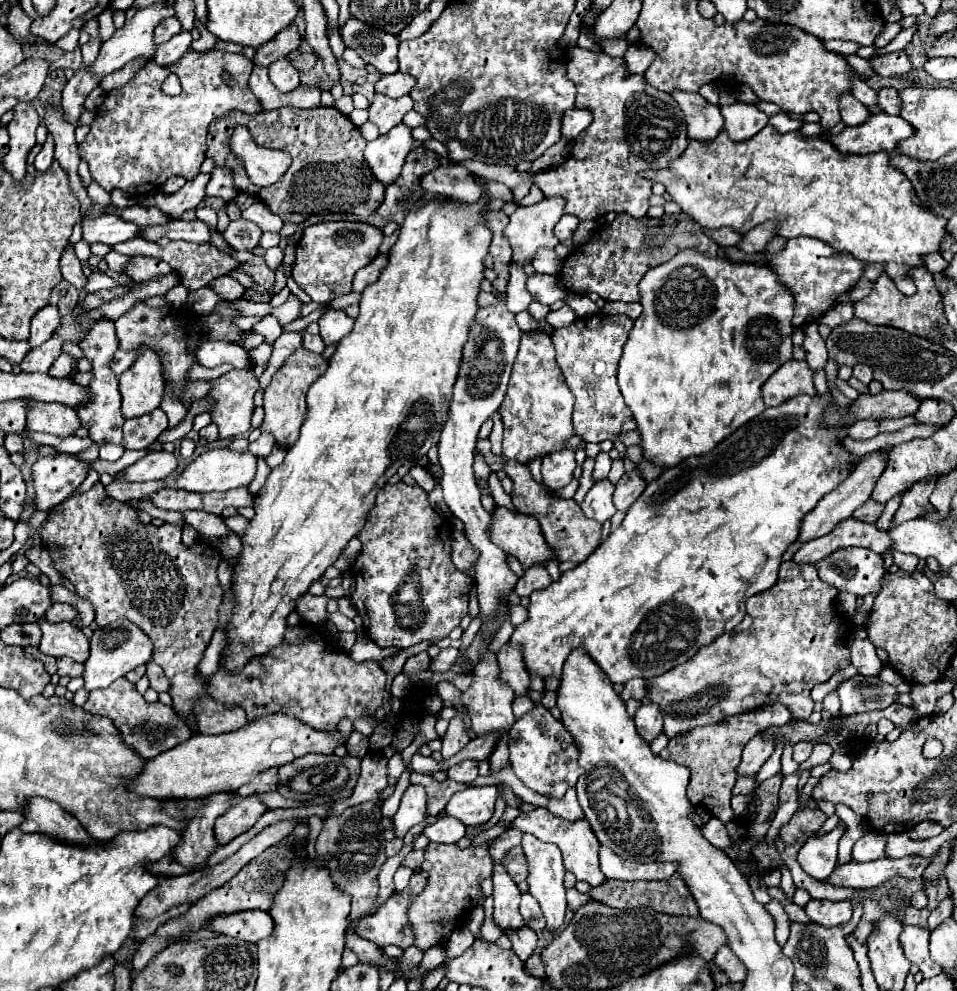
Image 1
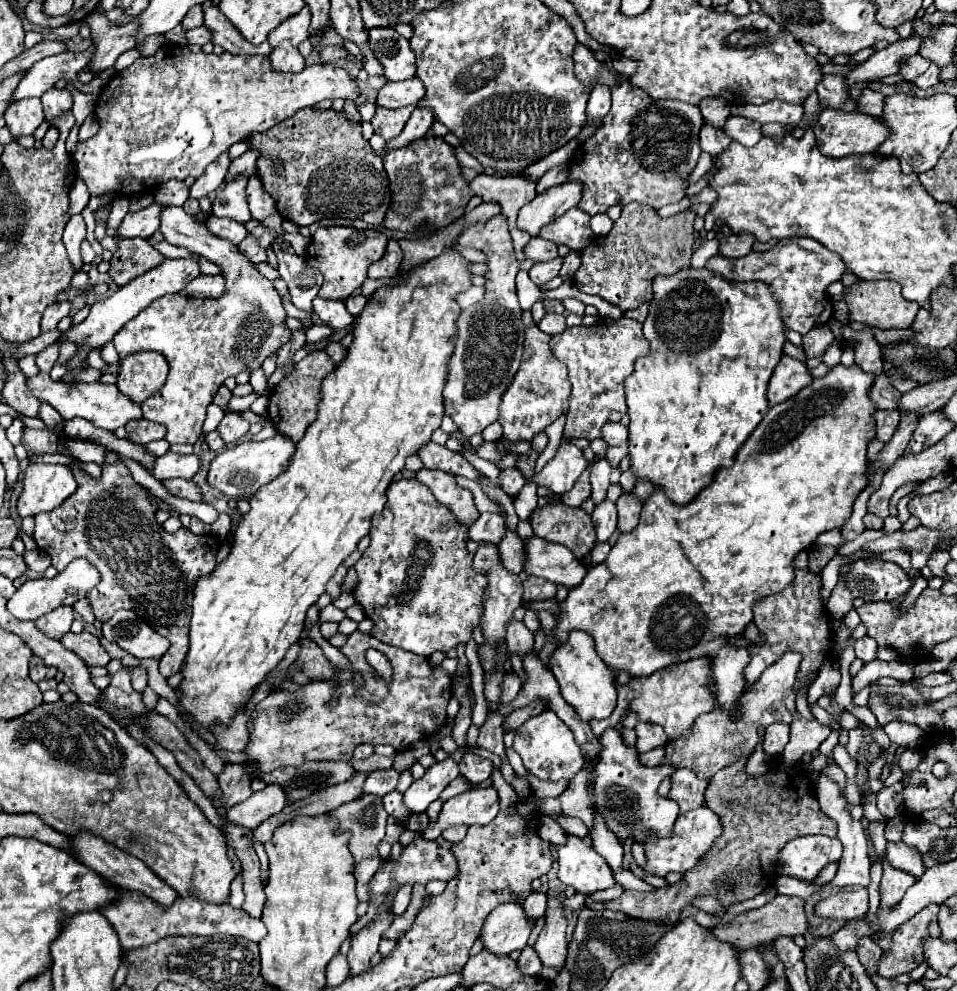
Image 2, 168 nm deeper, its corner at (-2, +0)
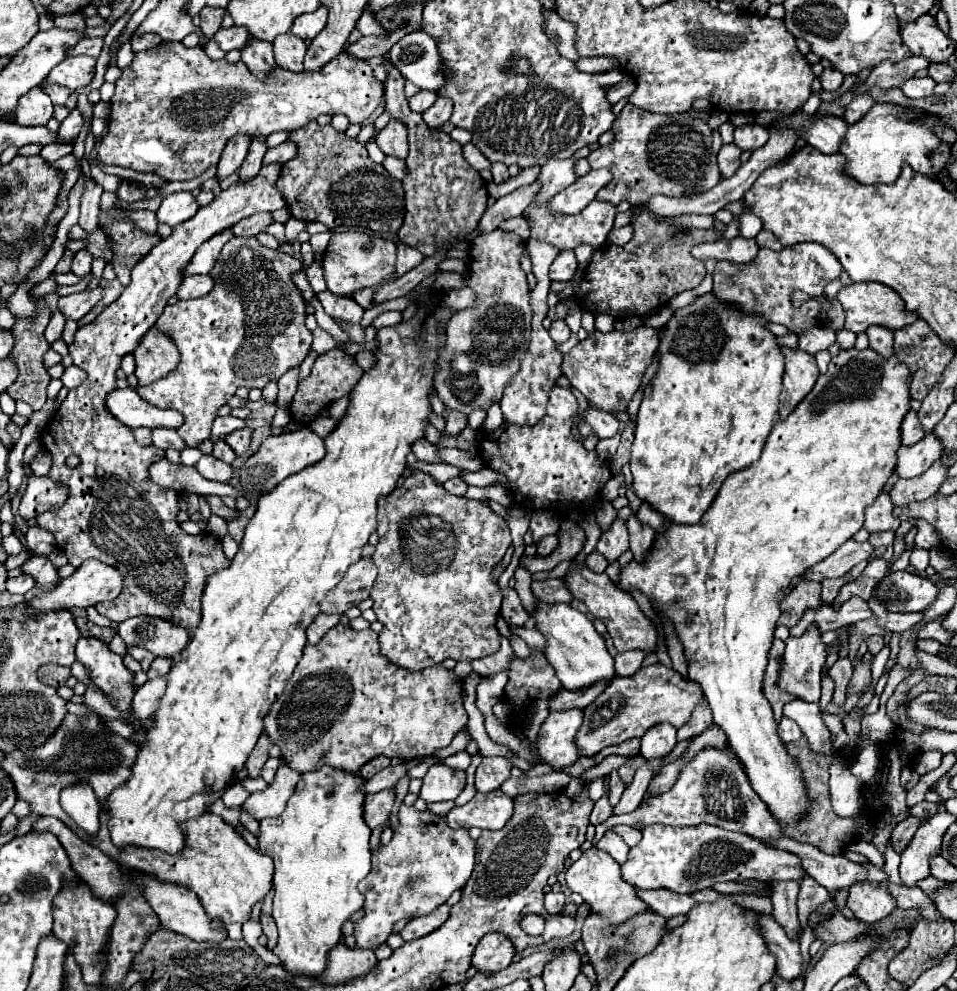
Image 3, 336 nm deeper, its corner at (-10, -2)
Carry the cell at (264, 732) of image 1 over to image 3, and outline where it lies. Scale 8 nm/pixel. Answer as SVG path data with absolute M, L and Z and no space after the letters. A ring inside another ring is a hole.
M342 623L332 627L318 645L306 645L294 675L288 679L286 691L272 705L270 713L272 715L264 719L265 731L273 744L280 745L282 759L300 773L318 769L324 763L354 773L378 755L408 761L428 757L448 747L454 735L468 723L462 705L462 679L456 677L454 671L434 665L410 673L382 657L378 635L372 629L354 631Z

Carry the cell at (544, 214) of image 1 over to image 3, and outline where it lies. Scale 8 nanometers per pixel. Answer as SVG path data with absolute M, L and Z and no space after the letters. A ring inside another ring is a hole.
M596 169L590 171L588 175L580 177L574 185L570 185L568 189L564 189L562 193L554 195L550 199L550 209L558 211L558 213L566 213L566 215L574 215L580 213L590 201L596 199L596 193L608 185L608 181L612 181L612 173L610 169Z

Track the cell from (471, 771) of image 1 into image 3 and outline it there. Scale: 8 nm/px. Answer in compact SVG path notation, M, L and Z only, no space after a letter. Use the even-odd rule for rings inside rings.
M484 757L476 769L476 789L490 793L510 777L512 763L506 757Z

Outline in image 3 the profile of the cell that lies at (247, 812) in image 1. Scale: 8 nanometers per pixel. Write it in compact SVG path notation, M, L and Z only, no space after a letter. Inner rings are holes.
M282 761L282 765L276 771L274 781L264 791L252 793L246 799L244 807L256 819L278 817L284 811L284 807L286 807L290 795L294 793L298 781L300 781L300 773L294 773L294 769L290 769L286 765L286 761Z

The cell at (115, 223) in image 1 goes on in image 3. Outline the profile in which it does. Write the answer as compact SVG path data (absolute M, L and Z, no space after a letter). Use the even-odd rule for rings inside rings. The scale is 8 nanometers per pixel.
M178 191L178 193L170 193L162 199L162 205L156 215L158 215L160 223L168 223L170 227L174 227L174 225L194 217L198 209L200 209L198 199L190 191Z

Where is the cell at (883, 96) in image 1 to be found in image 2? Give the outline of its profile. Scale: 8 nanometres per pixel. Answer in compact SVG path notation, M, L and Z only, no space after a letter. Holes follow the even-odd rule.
M866 89L858 101L860 105L860 113L866 113L866 115L876 115L876 117L882 117L882 111L884 111L884 95L880 91L872 91L872 89Z

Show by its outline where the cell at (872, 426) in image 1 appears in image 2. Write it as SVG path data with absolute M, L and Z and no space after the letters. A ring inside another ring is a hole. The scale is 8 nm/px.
M894 409L892 411L876 411L874 421L876 421L876 439L886 443L896 431L896 425L900 421L900 413Z

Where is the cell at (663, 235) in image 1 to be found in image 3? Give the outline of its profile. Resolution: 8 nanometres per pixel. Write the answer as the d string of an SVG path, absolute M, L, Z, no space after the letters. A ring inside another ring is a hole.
M640 213L632 219L634 237L618 247L604 245L594 251L588 271L578 285L574 299L582 307L582 311L590 311L592 315L608 313L614 319L646 315L654 309L664 307L674 295L694 289L706 277L704 261L698 261L690 255L690 249L698 243L718 241L722 231L710 229L676 229L666 223L662 217L654 217L650 213Z

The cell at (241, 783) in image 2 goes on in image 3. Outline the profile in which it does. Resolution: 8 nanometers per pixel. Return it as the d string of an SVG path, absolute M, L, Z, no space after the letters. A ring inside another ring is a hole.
M264 733L264 735L258 739L254 751L250 753L250 757L248 757L248 761L246 761L248 777L258 777L258 775L260 775L260 769L262 769L262 765L264 765L266 759L268 759L268 749L270 749L270 747L272 747L272 741L270 741L270 737Z

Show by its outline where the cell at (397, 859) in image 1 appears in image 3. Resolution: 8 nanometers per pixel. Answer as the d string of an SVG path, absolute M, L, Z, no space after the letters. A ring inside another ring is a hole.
M500 789L488 795L476 795L470 803L454 807L446 819L452 829L458 827L480 827L480 829L502 829L512 815L512 799Z

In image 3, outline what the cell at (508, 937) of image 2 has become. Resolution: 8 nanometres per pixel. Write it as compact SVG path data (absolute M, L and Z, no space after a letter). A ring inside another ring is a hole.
M490 933L482 937L482 941L476 945L472 967L482 973L498 973L500 969L506 969L512 963L514 955L516 951L508 937L500 933Z

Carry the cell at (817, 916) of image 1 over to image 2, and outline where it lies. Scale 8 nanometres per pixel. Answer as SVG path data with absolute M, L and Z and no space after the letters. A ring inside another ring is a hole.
M844 887L838 895L822 899L814 907L816 915L822 919L856 919L864 917L868 911L868 891L864 887Z

